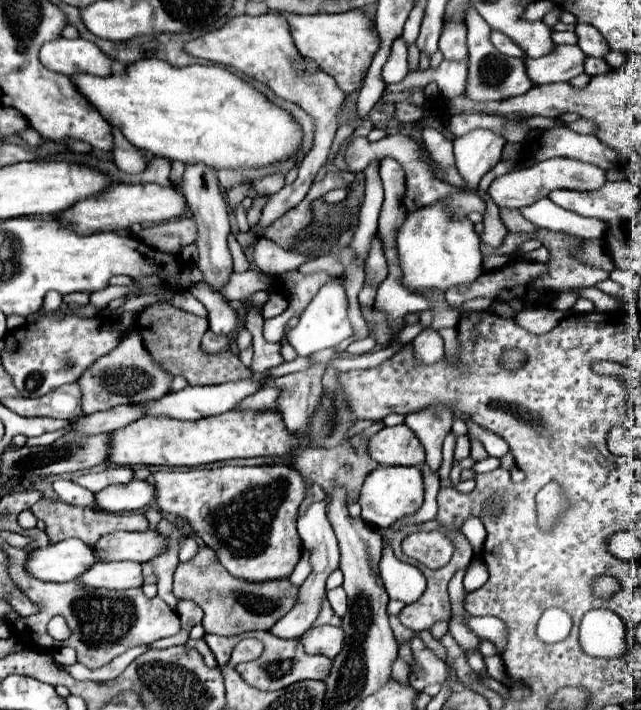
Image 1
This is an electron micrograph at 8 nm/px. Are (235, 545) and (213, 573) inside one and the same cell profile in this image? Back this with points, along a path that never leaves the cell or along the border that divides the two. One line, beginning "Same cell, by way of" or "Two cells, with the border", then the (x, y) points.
Two cells, with the border (205, 546), (210, 547), (216, 553), (218, 561), (220, 561), (223, 568), (231, 576), (237, 577), (239, 580), (249, 581), (251, 584), (256, 584)

